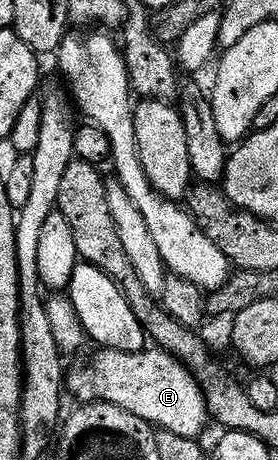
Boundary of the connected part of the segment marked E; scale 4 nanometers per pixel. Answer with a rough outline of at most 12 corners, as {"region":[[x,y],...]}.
{"region":[[96,349],[71,376],[81,404],[113,403],[199,440],[195,375],[169,351]]}

